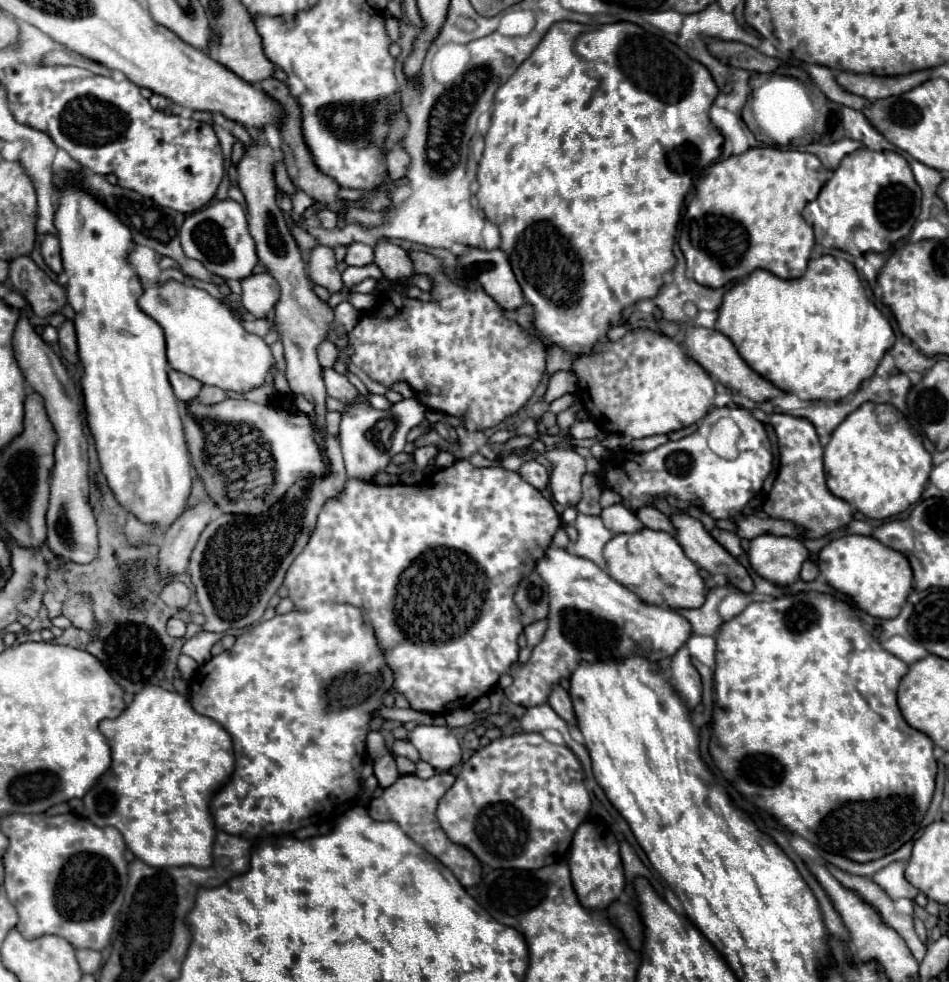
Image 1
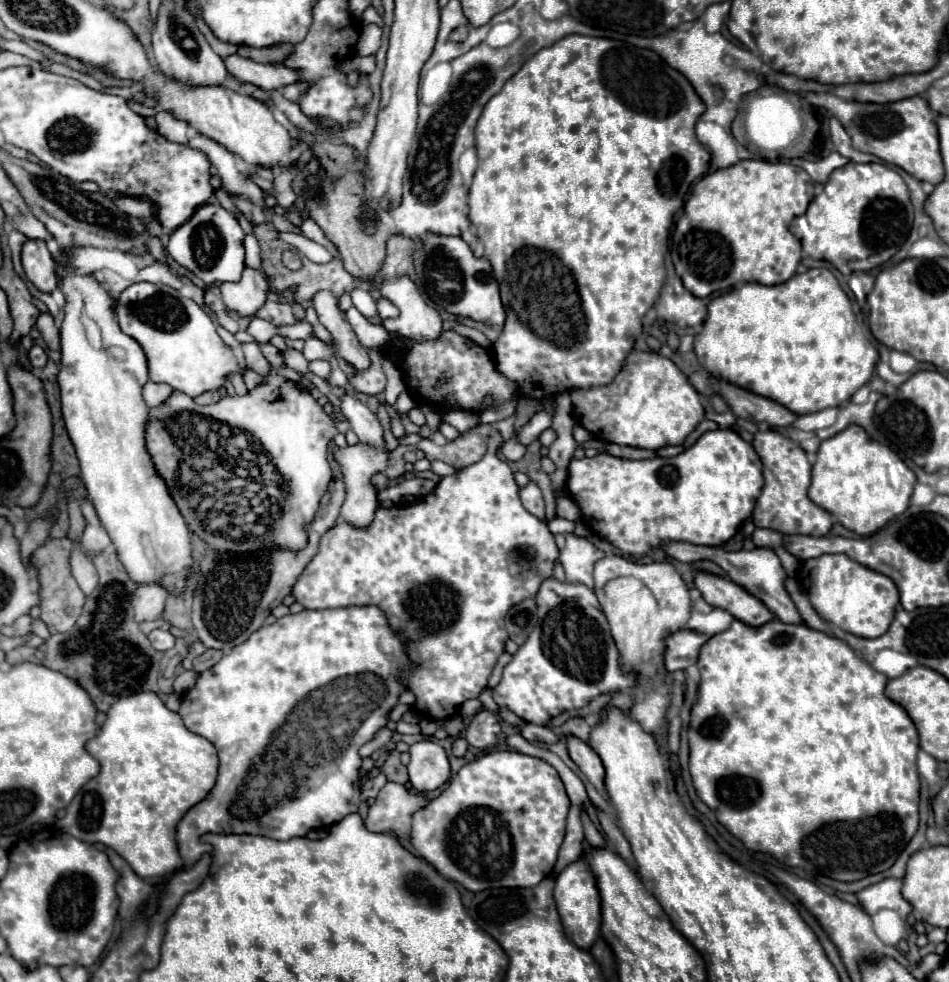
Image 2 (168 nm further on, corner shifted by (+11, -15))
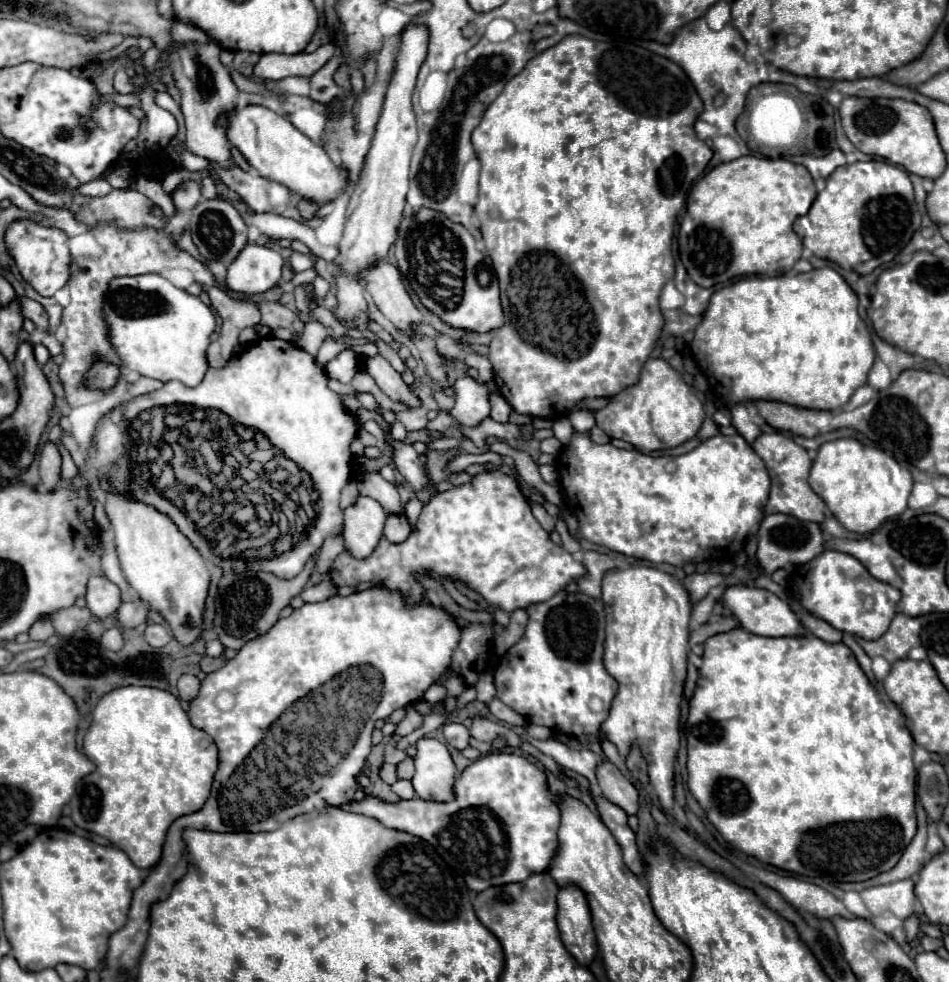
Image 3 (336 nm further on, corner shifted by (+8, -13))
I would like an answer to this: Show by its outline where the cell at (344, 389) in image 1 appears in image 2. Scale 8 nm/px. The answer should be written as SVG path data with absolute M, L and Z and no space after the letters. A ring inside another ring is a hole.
M344 396L340 400L340 408L344 418L352 424L354 432L358 434L360 442L372 444L372 448L380 448L380 452L390 456L390 450L386 448L386 442L382 438L382 426L376 418L374 412L370 412L370 408L366 404L362 404L360 400L352 398L352 396Z

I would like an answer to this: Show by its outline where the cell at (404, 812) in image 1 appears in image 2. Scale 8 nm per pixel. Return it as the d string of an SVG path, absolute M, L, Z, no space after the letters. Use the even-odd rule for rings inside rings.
M388 782L376 802L370 806L366 828L372 832L396 832L402 838L410 836L412 814L420 810L428 800L422 794L410 794L402 784Z

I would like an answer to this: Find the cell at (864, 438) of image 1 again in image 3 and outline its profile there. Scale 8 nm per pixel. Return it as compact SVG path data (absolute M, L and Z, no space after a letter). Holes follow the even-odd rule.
M839 438L839 440L821 444L819 454L817 454L811 474L809 474L809 486L813 488L815 494L819 494L825 500L827 508L847 530L857 532L857 534L869 534L869 532L877 530L887 518L905 512L907 498L913 488L913 476L905 467L890 453L880 448L865 446L855 438Z

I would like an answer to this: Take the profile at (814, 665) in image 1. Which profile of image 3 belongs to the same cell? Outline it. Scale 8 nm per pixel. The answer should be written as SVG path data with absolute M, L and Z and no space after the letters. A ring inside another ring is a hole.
M733 628L729 632L711 636L705 642L703 666L699 668L697 688L689 704L685 736L689 754L687 772L691 794L697 798L701 808L707 812L707 818L731 846L743 850L749 856L755 856L765 864L801 876L821 876L831 882L863 882L881 872L891 870L899 862L903 850L917 832L917 816L915 816L917 770L913 764L913 734L907 726L907 718L891 700L885 700L879 686L865 676L853 652L843 642L831 644L813 634L765 638L751 634L743 628Z

